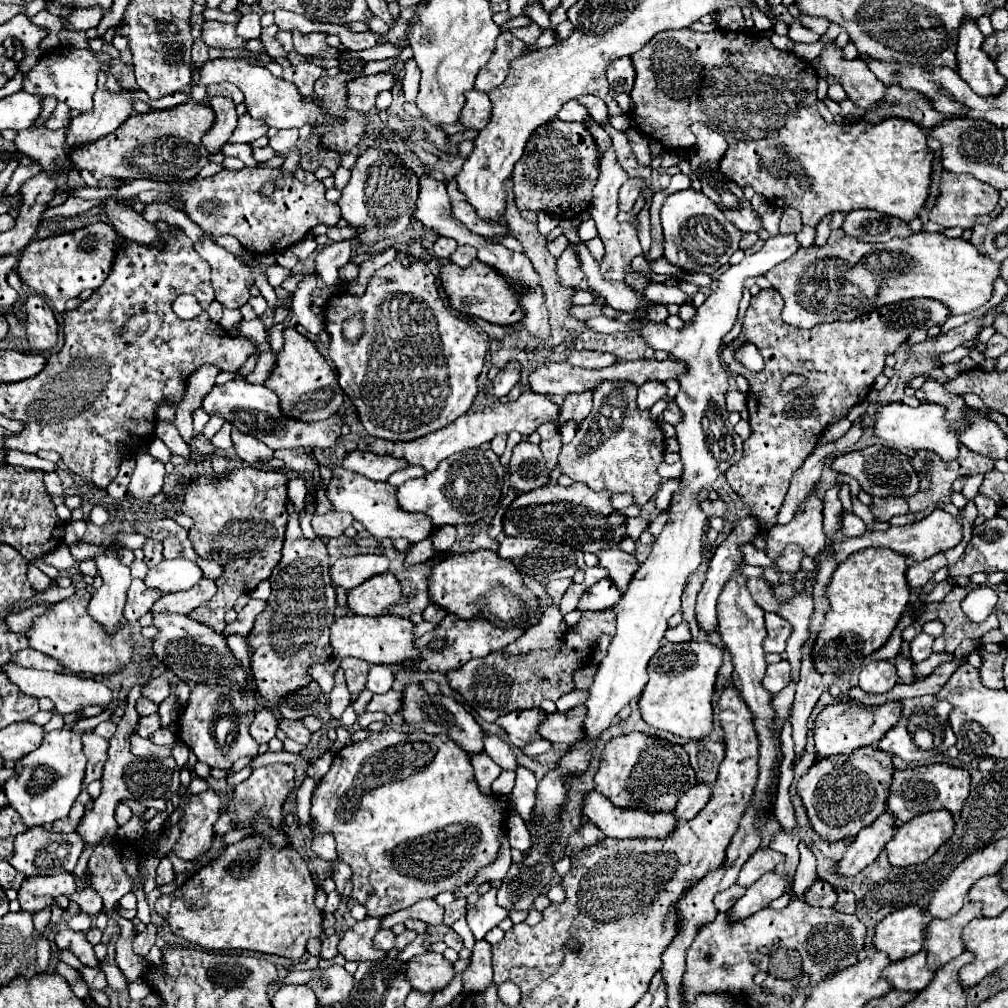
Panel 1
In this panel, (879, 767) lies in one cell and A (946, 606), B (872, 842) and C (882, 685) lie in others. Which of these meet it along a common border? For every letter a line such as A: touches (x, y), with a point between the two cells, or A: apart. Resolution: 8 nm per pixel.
A: apart
B: touches (867, 826)
C: apart

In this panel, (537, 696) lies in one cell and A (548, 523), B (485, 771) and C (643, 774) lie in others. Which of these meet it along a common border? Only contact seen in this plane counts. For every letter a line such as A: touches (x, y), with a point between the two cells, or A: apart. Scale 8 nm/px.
A: apart
B: apart
C: apart

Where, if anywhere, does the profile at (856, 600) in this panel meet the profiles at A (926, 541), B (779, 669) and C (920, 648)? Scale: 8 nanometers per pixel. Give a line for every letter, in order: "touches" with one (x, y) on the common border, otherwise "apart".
A: touches (876, 546)
B: apart
C: apart

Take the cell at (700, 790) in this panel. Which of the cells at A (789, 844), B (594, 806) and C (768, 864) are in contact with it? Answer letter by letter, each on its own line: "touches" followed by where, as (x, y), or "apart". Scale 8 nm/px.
A: apart
B: touches (675, 817)
C: apart

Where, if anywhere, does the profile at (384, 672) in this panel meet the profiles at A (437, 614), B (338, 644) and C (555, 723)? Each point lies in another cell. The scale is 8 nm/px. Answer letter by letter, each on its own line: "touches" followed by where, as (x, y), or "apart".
A: apart
B: touches (383, 665)
C: apart

